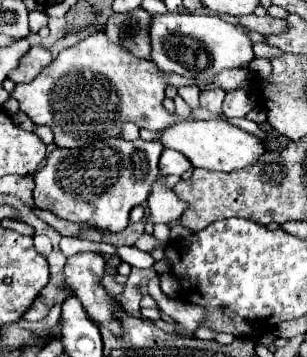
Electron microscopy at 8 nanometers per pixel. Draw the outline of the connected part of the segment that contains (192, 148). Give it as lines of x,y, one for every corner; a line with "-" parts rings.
198,120
198,122
180,122
174,124
170,128
166,128
162,132
160,142
166,148
174,148
178,152
182,152
194,168
208,168
208,170
216,170
216,172
232,172
232,170
240,170
246,168
250,164
254,164
260,154
266,152
262,140
258,140
256,136
232,126
226,120

